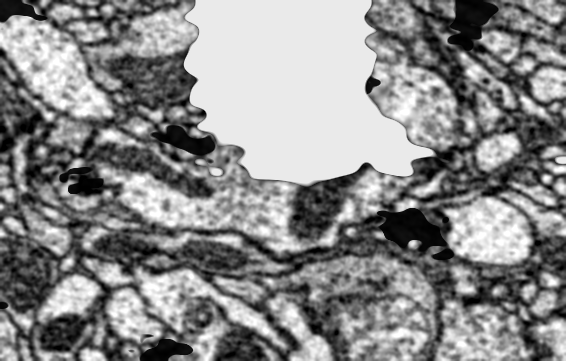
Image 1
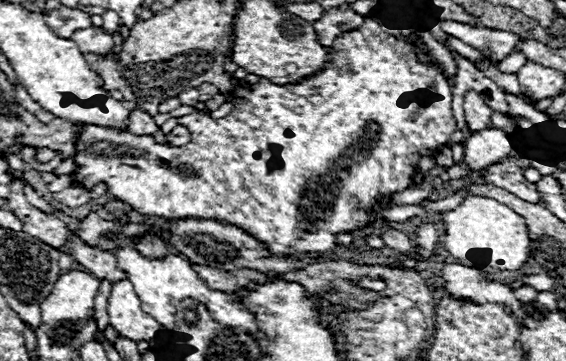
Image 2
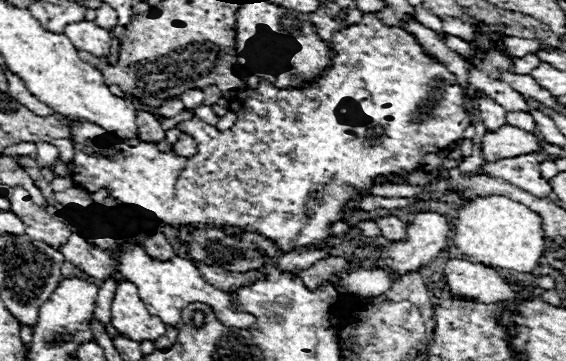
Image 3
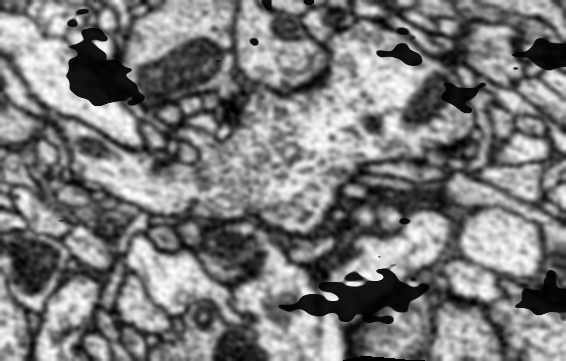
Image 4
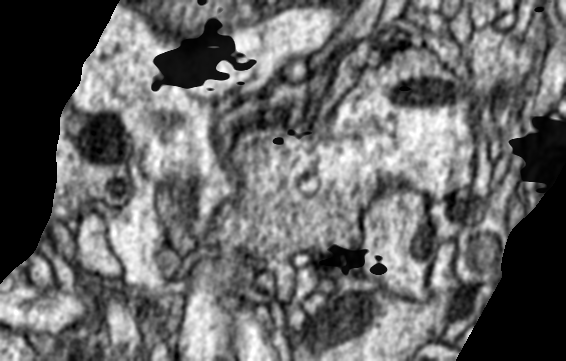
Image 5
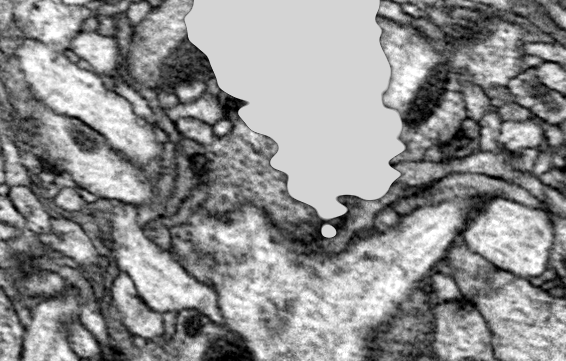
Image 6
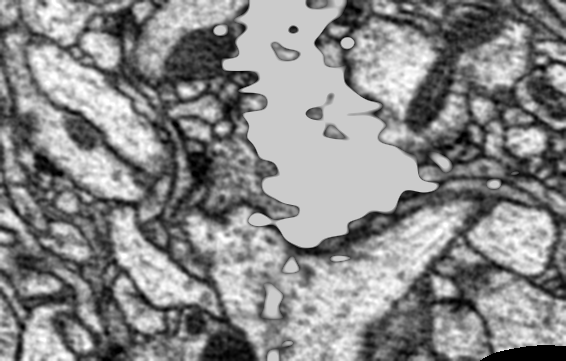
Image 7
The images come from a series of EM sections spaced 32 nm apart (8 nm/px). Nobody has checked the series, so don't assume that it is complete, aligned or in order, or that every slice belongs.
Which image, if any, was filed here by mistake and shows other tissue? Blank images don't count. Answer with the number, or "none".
none

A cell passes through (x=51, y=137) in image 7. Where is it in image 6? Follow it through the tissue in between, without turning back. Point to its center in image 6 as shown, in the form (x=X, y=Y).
(x=76, y=149)

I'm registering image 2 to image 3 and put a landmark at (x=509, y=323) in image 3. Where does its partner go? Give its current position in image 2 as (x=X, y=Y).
(x=507, y=324)

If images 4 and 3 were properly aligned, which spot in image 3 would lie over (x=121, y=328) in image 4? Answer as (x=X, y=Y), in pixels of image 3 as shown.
(x=114, y=334)

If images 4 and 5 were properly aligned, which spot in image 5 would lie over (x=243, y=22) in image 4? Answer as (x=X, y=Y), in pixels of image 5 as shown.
(x=405, y=290)

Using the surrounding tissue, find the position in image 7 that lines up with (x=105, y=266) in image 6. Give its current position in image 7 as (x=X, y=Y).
(x=104, y=268)

